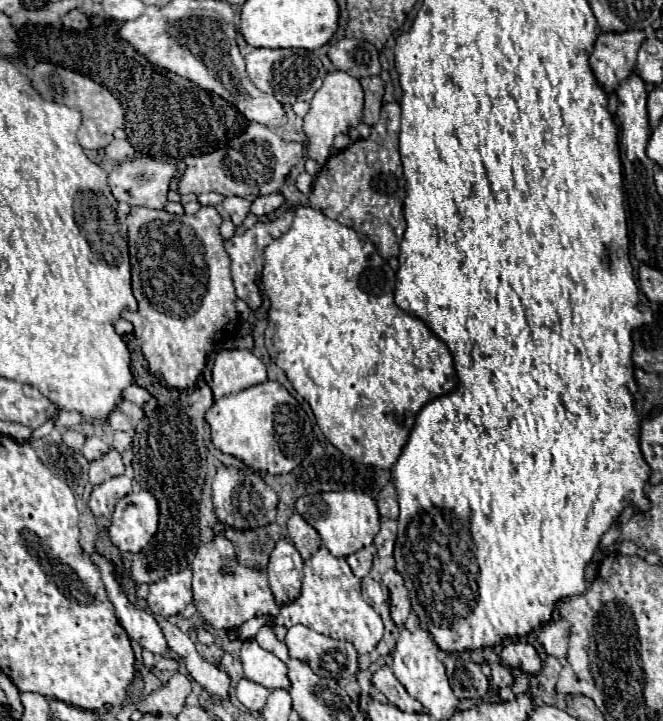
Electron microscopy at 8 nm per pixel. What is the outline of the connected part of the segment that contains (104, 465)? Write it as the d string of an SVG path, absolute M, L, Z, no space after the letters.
M111 448L105 456L89 464L89 482L97 486L113 476L121 476L123 472L125 472L125 464L121 460L121 454L115 448Z

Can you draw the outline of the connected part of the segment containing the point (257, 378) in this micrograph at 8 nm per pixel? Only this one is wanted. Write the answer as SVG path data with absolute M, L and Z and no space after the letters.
M223 350L215 356L213 398L237 394L267 380L263 362L249 350Z

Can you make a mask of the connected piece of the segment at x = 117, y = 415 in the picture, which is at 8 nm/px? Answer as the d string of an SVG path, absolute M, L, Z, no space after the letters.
M113 412L113 414L109 416L109 426L111 426L113 430L125 430L125 432L131 430L127 416L121 414L121 412Z

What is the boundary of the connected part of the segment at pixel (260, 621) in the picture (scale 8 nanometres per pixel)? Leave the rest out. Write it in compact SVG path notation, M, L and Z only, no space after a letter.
M261 616L261 618L253 618L253 620L247 620L245 624L241 624L241 628L237 630L237 634L239 634L239 638L241 638L241 640L249 640L249 638L255 638L255 634L259 632L259 628L261 628L261 626L265 626L265 624L273 626L273 620L271 620L271 618L267 618L267 616Z

